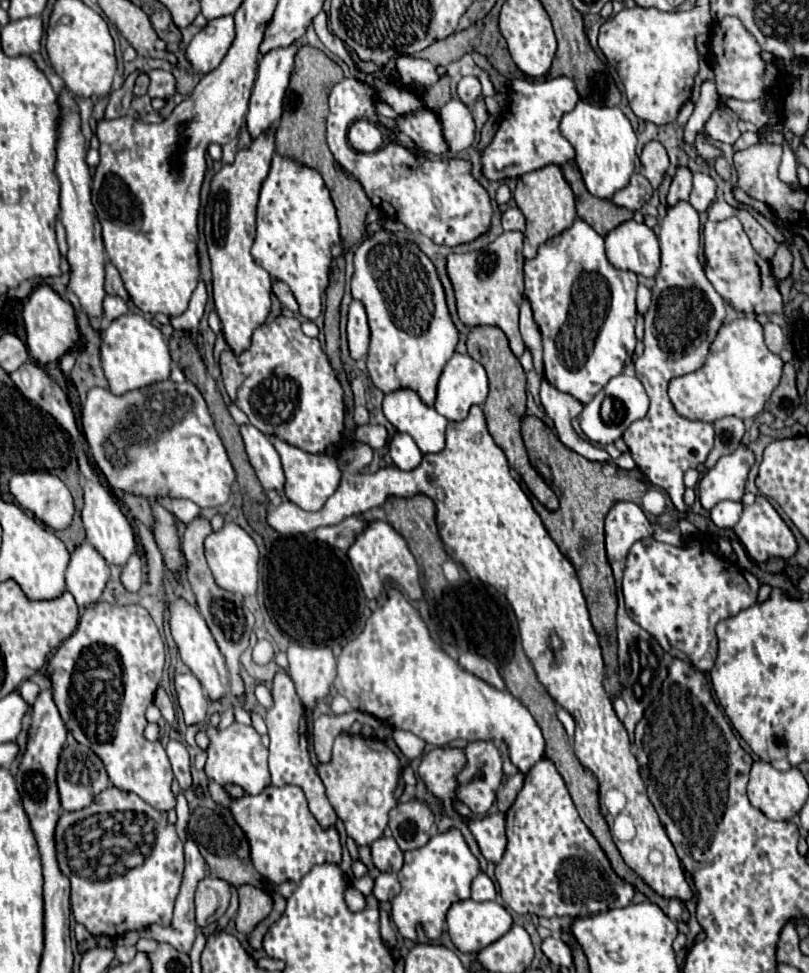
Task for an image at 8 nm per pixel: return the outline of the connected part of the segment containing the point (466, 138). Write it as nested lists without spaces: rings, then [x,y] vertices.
[[[450,100],[440,110],[444,138],[450,146],[450,152],[460,152],[471,146],[475,140],[475,123],[472,113],[462,102]]]

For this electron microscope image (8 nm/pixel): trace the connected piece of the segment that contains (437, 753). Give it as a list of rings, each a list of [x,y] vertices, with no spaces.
[[[434,748],[422,756],[418,774],[426,782],[430,794],[442,800],[448,816],[456,816],[452,802],[456,800],[456,774],[464,768],[464,750]]]

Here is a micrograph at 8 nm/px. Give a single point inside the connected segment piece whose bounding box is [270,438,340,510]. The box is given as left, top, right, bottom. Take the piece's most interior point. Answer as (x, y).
(311, 479)

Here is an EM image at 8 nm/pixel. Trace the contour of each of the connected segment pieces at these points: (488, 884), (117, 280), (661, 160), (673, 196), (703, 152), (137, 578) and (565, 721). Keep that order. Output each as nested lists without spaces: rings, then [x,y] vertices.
[[[480,872],[472,880],[472,900],[484,902],[484,900],[494,900],[496,898],[496,888],[494,882],[488,878],[486,872]]]
[[[106,260],[106,282],[104,282],[104,290],[106,290],[106,294],[120,294],[120,298],[128,300],[128,292],[124,290],[122,278],[120,278],[116,266],[110,260]]]
[[[650,140],[640,154],[640,162],[642,162],[642,174],[652,182],[654,188],[658,188],[664,178],[664,172],[670,166],[664,146],[656,140]]]
[[[676,168],[676,174],[670,184],[668,192],[668,206],[674,206],[680,200],[688,200],[688,194],[692,190],[692,172],[688,168]]]
[[[698,134],[698,138],[696,138],[696,150],[698,150],[698,154],[704,158],[704,162],[706,162],[706,164],[714,164],[714,160],[722,154],[718,148],[714,148],[714,146],[706,144],[704,136],[700,136],[700,134]]]
[[[132,554],[130,560],[122,566],[122,574],[120,574],[120,582],[126,588],[126,592],[138,592],[140,584],[142,584],[142,558],[138,554]]]
[[[558,706],[558,720],[560,720],[562,726],[566,728],[566,734],[572,738],[572,736],[574,736],[574,718],[572,718],[562,706]]]

